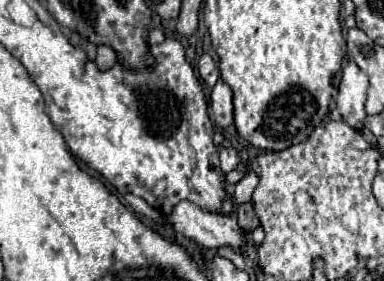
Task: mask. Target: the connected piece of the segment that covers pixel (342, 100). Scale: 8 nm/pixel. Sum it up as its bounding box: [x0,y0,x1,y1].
[335,60,368,130]

